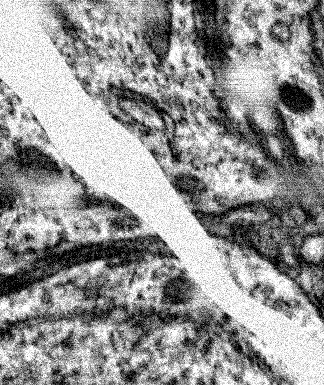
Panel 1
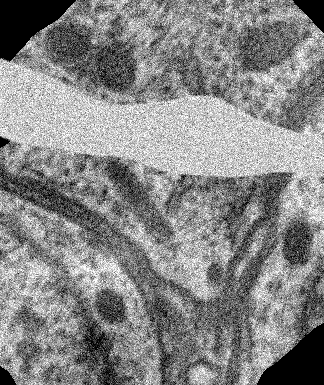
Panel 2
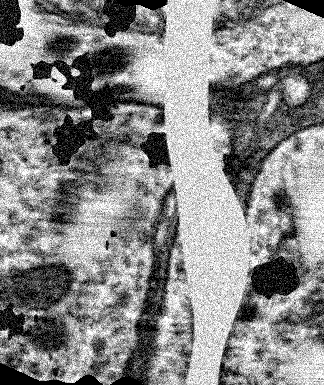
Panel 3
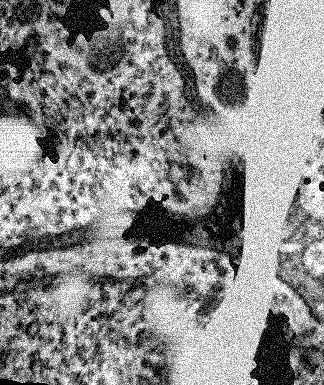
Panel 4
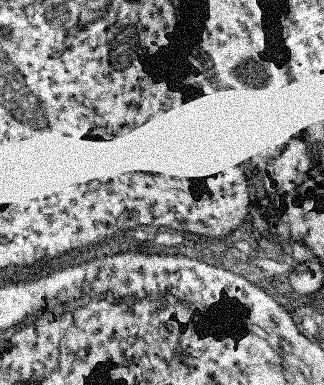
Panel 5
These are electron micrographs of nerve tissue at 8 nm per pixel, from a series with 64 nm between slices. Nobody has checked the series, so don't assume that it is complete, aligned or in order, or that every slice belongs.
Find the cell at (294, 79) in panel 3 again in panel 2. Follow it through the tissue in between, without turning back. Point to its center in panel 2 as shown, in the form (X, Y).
(201, 377)

